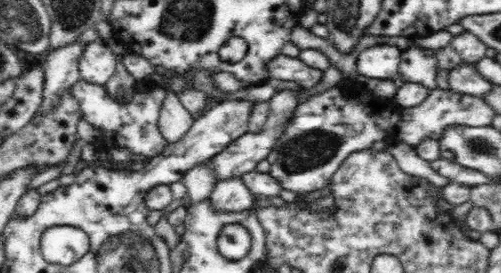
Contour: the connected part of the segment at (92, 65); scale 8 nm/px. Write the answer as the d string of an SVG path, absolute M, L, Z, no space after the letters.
M102 40L88 42L78 56L79 76L86 82L105 86L116 70L118 59L119 57L102 43Z

